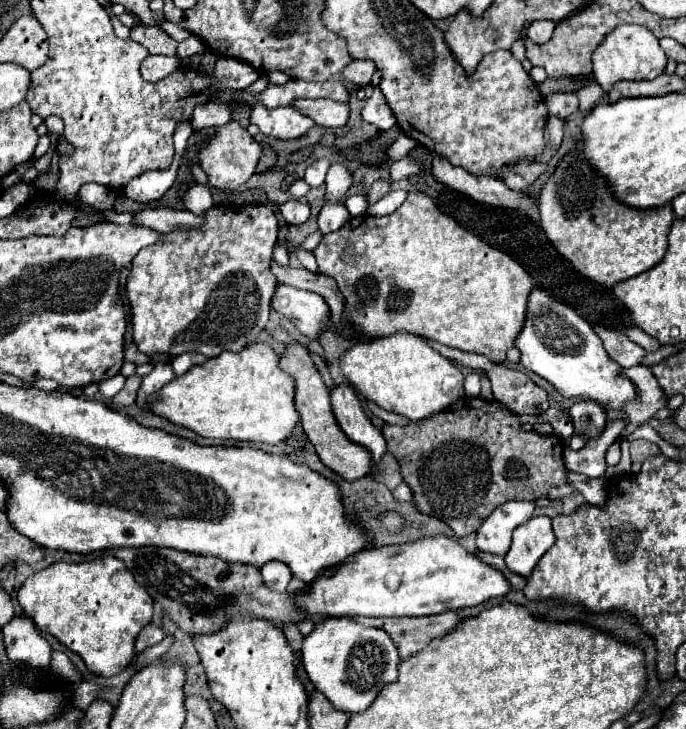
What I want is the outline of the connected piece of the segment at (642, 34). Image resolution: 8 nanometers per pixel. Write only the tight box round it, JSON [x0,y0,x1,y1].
[593,24,667,92]

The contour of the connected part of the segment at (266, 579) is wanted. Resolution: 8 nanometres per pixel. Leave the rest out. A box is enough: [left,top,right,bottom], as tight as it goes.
[261,562,291,592]

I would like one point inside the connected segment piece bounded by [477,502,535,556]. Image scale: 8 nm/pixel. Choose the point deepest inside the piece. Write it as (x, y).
(494, 536)

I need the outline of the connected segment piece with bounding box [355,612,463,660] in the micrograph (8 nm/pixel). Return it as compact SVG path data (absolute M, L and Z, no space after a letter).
M443 612L435 616L421 616L421 618L355 618L359 624L373 626L385 630L397 650L401 660L407 660L409 656L423 650L431 640L443 638L453 628L457 628L463 620L459 612Z

